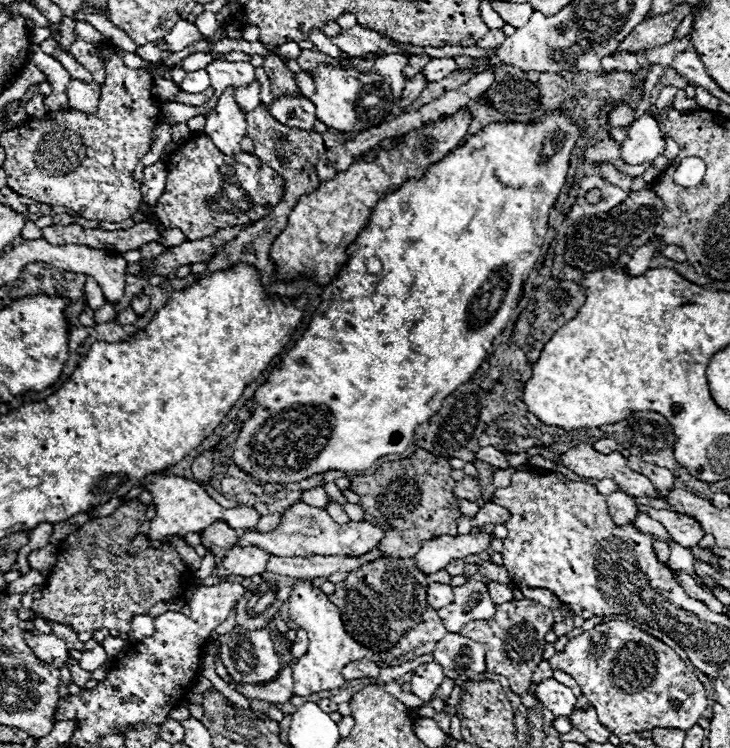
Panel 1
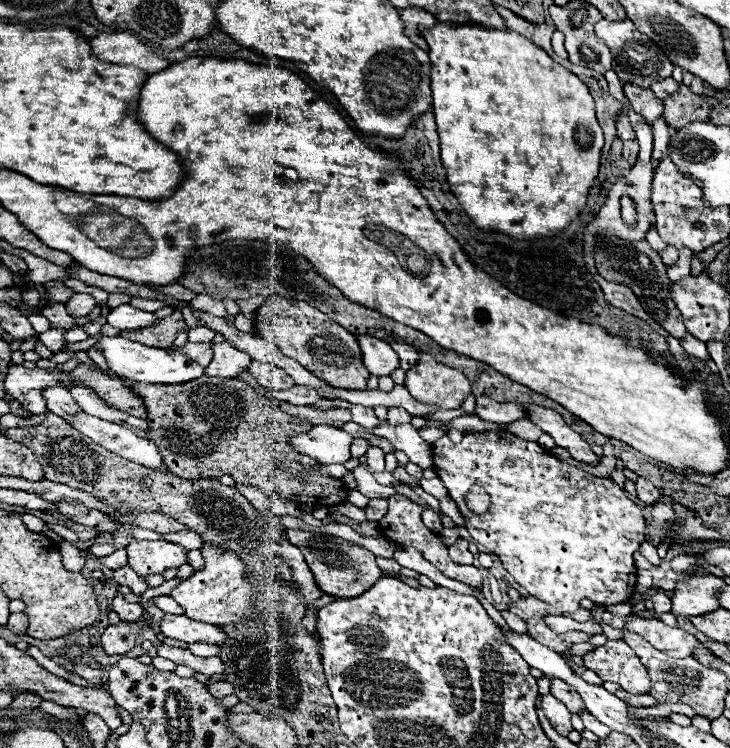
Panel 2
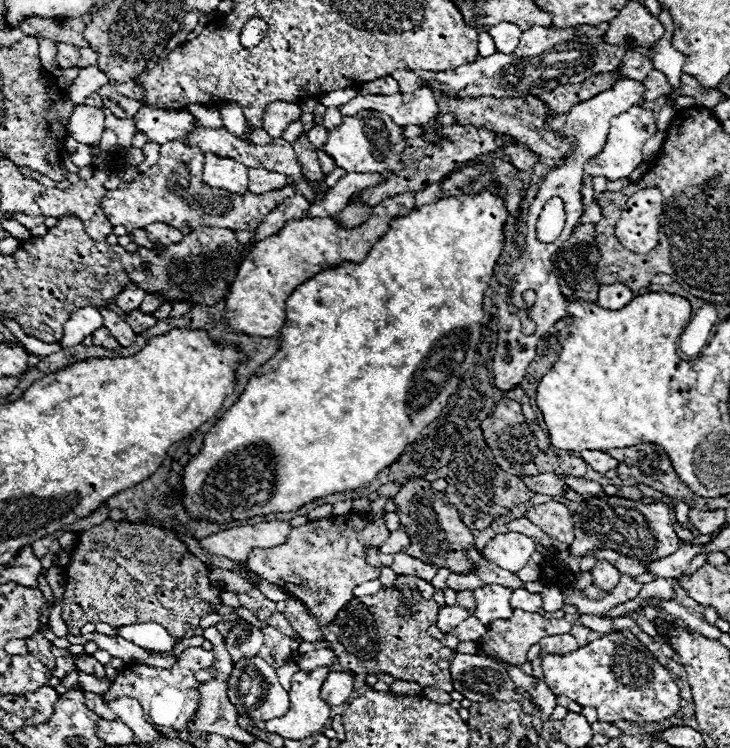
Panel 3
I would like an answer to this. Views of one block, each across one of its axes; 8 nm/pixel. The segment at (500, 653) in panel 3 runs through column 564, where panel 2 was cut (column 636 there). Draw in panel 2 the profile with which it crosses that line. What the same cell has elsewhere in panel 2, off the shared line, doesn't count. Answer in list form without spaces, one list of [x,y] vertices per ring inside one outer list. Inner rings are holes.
[[[656,618],[632,620],[626,624],[626,630],[644,636],[656,650],[660,650],[672,658],[686,658],[692,654],[694,648],[702,646],[692,634],[688,634],[680,628],[666,626]]]

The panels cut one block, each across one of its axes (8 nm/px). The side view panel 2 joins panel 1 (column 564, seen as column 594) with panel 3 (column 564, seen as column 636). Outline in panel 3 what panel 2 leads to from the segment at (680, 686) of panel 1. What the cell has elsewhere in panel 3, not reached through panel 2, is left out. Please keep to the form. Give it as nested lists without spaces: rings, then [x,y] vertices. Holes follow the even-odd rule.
[[[630,630],[610,632],[600,640],[594,640],[568,656],[546,656],[542,670],[546,676],[544,682],[556,696],[564,694],[570,700],[578,702],[580,706],[594,706],[598,712],[598,722],[616,722],[616,720],[660,722],[680,710],[680,696],[678,696],[680,690],[672,682],[670,672],[656,662],[650,650],[644,644],[640,644],[640,640]]]

